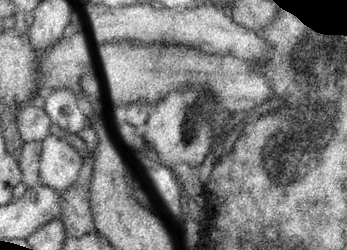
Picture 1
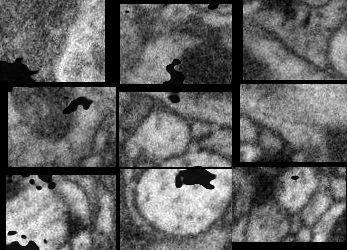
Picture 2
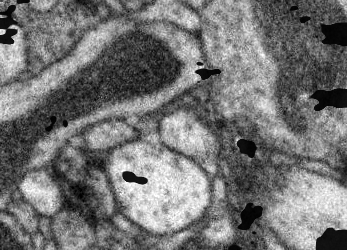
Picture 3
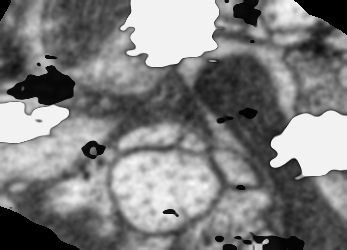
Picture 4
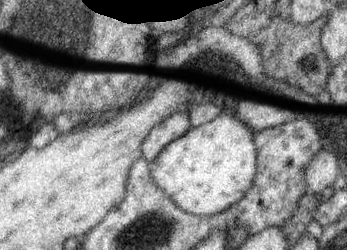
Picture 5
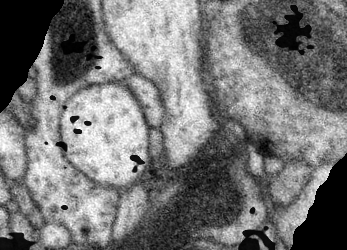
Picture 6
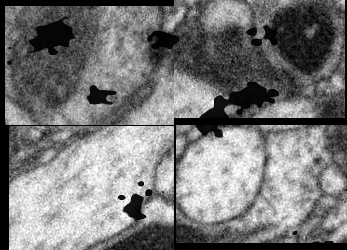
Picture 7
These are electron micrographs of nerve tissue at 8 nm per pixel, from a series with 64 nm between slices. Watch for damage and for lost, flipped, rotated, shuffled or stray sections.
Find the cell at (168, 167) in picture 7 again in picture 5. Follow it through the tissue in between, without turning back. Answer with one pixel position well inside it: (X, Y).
(179, 126)

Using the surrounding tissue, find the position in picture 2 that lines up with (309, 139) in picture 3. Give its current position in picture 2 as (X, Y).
(44, 142)

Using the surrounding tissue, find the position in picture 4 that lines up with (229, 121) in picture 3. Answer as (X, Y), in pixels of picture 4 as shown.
(126, 94)

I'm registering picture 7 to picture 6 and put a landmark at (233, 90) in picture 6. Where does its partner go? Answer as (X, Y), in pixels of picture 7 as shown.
(121, 92)

